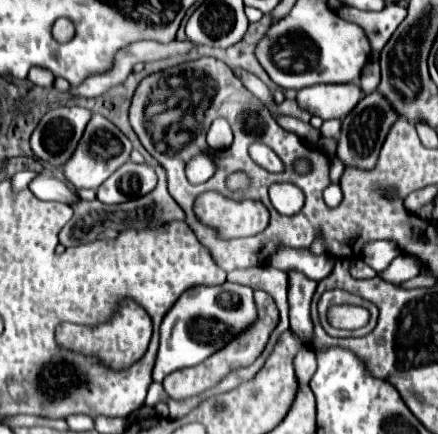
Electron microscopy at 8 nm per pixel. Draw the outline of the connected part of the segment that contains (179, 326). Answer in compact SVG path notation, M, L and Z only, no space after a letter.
M224 282L220 286L196 286L184 292L162 320L160 350L152 372L153 381L162 383L166 374L204 362L214 352L222 350L222 346L232 342L232 338L240 336L240 332L248 330L256 318L258 310L254 290L248 286Z

